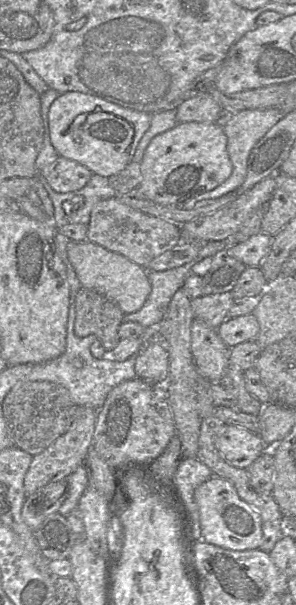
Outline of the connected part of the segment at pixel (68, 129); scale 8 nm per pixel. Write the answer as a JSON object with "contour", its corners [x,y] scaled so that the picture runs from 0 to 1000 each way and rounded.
{"contour":[[[226,152],[199,157],[169,175],[169,231],[203,260],[365,294],[412,283],[443,266],[473,230],[507,208],[514,190],[405,177],[304,155]]]}

